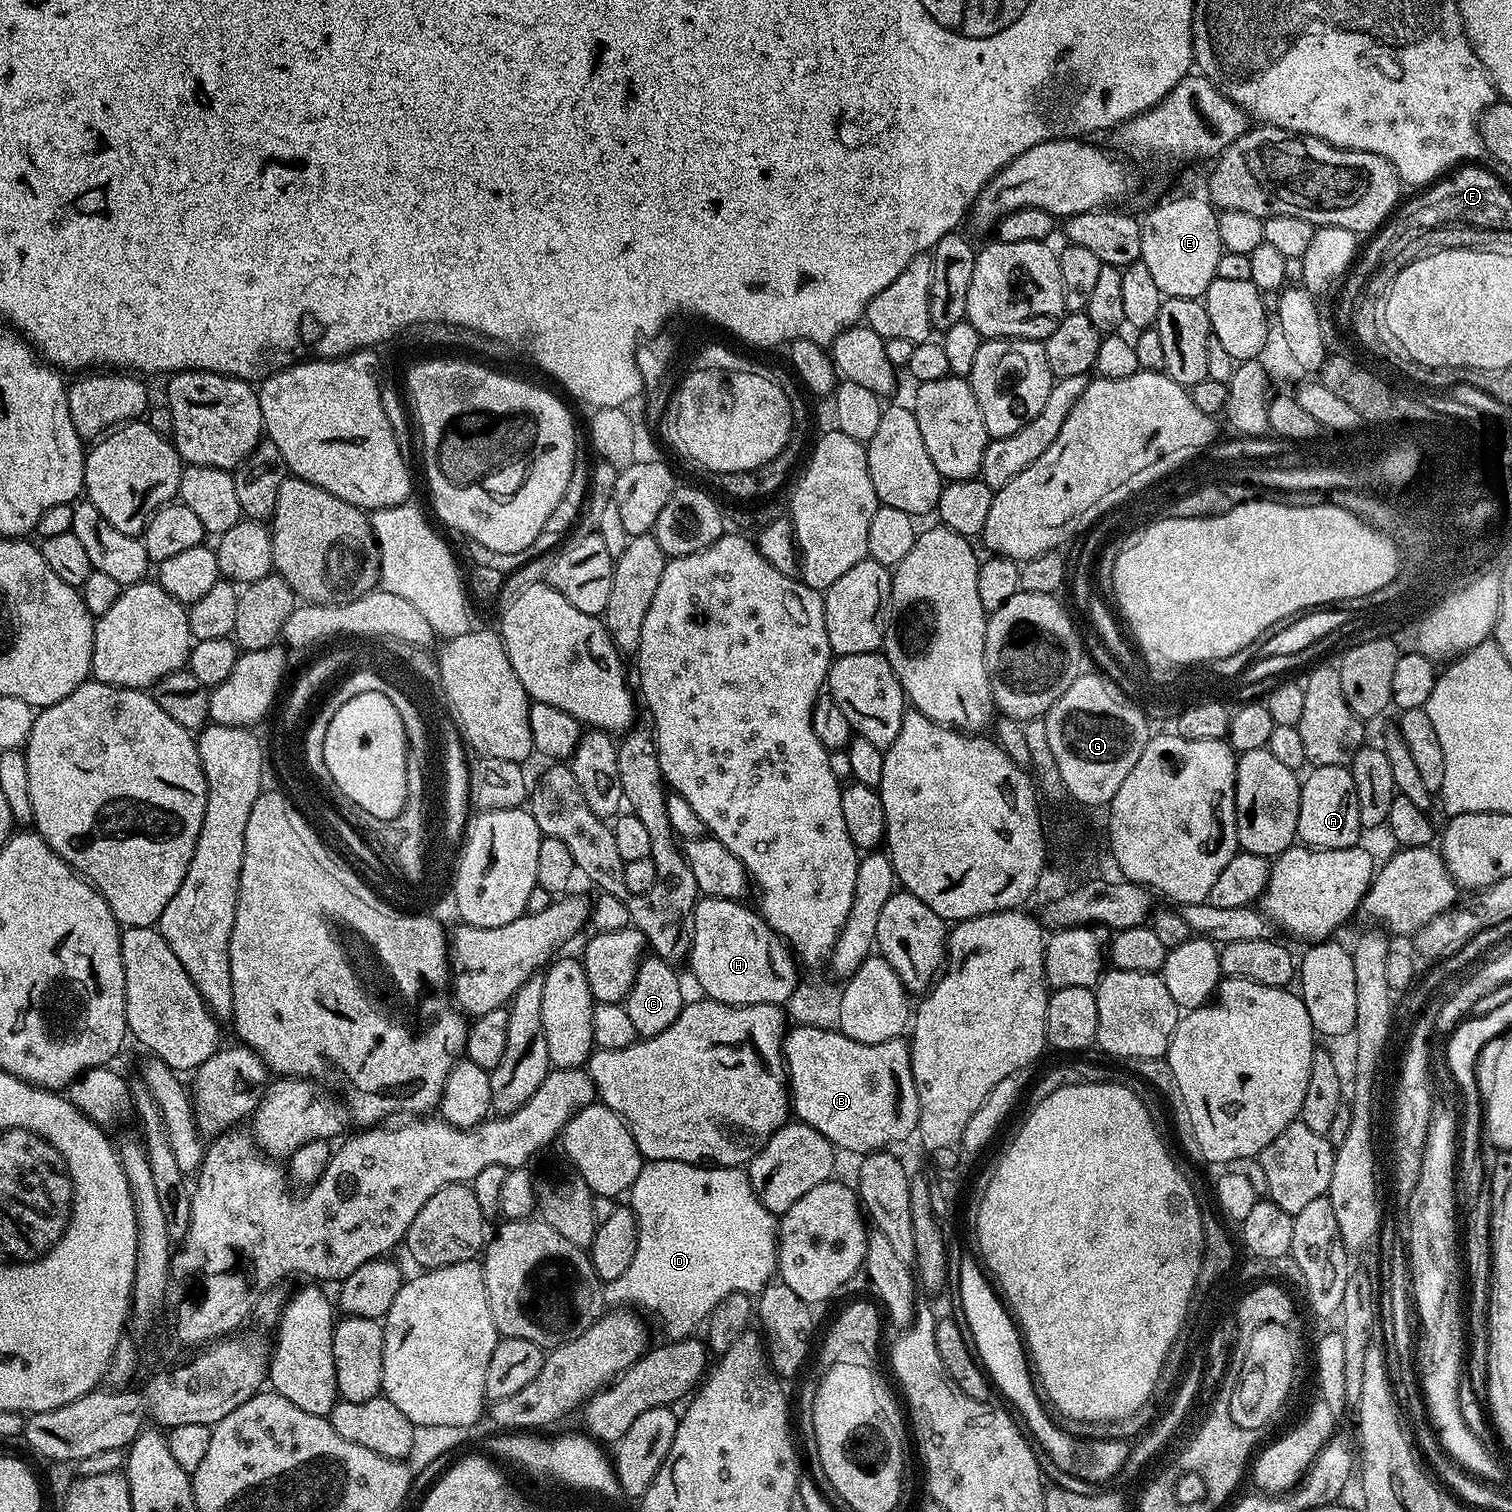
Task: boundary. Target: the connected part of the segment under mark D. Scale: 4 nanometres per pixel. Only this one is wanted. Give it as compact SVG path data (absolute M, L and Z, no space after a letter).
M653 1160L645 1163L638 1174L630 1189L631 1196L630 1207L636 1215L634 1258L620 1277L603 1285L602 1291L609 1305L627 1306L637 1313L657 1312L664 1319L665 1337L691 1337L695 1333L692 1331L707 1321L710 1306L717 1300L735 1292L759 1294L777 1271L778 1220L756 1197L743 1167Z

